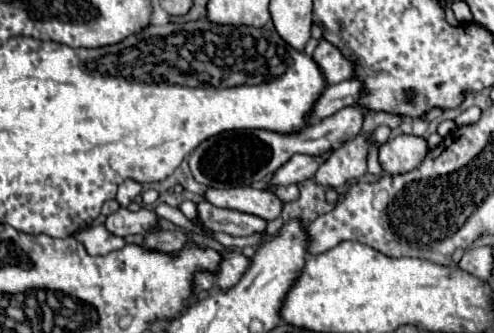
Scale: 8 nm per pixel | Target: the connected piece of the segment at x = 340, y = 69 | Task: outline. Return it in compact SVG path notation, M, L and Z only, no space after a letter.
M325 39L319 41L313 57L319 63L319 67L323 69L329 85L341 83L341 81L349 79L351 75L355 75L355 63L351 59L347 59L335 45L331 45Z

